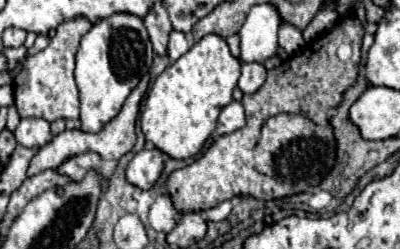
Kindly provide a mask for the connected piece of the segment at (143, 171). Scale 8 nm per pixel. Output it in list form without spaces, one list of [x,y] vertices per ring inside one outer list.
[[[158,148],[140,150],[126,168],[126,178],[130,184],[150,190],[154,182],[160,178],[164,168],[164,154]]]

